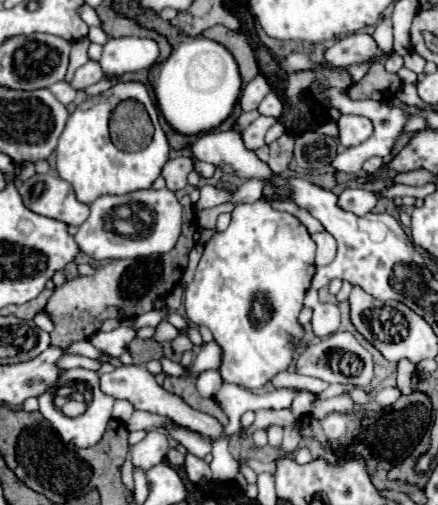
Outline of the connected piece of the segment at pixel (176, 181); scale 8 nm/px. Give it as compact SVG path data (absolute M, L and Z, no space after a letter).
M178 156L168 160L162 168L162 178L166 180L166 188L172 192L186 188L186 178L190 172L194 172L194 160L190 156Z

